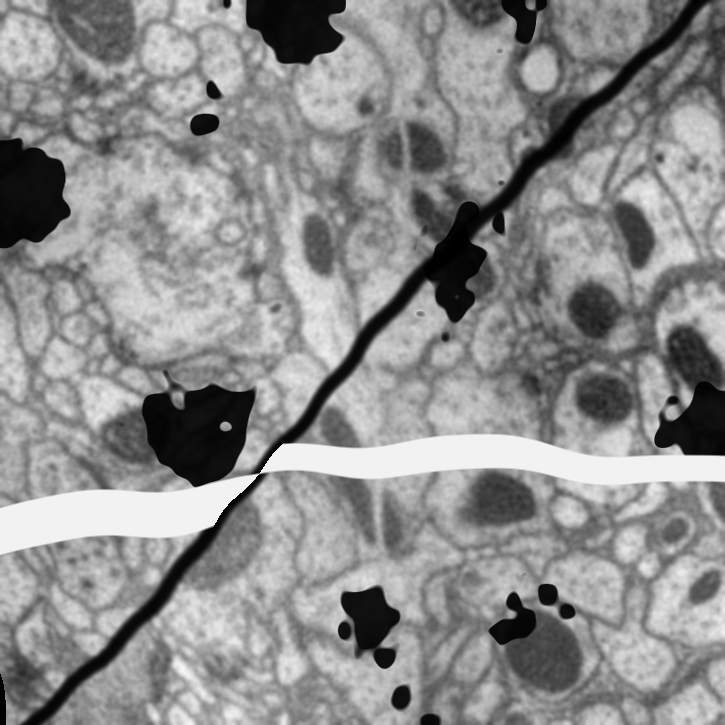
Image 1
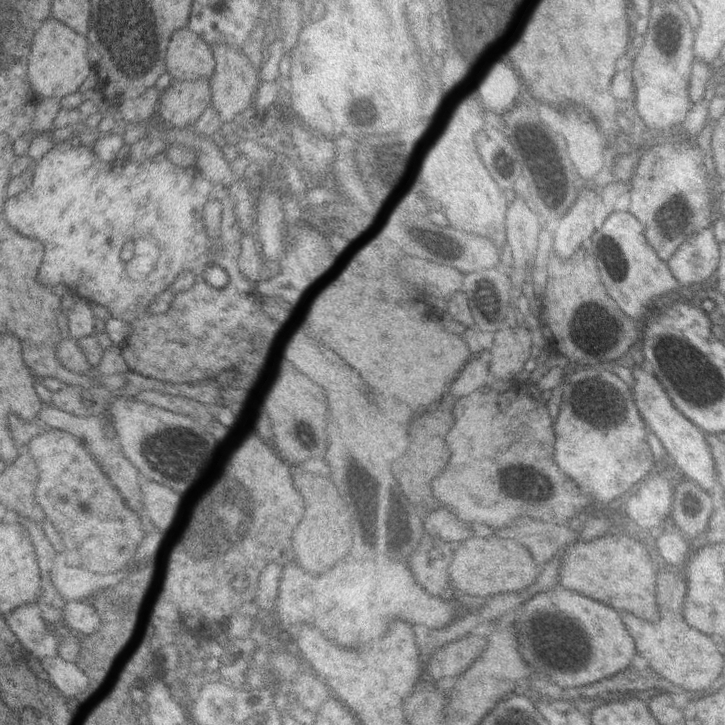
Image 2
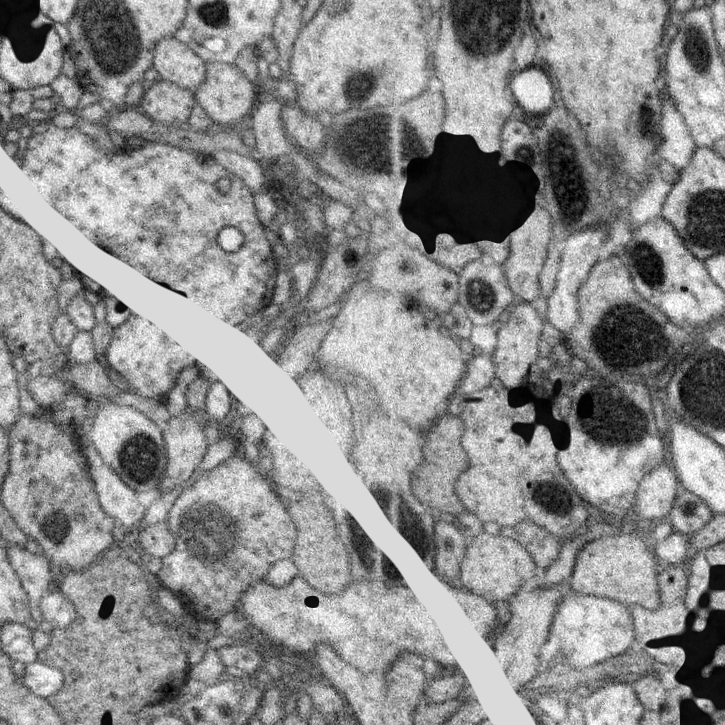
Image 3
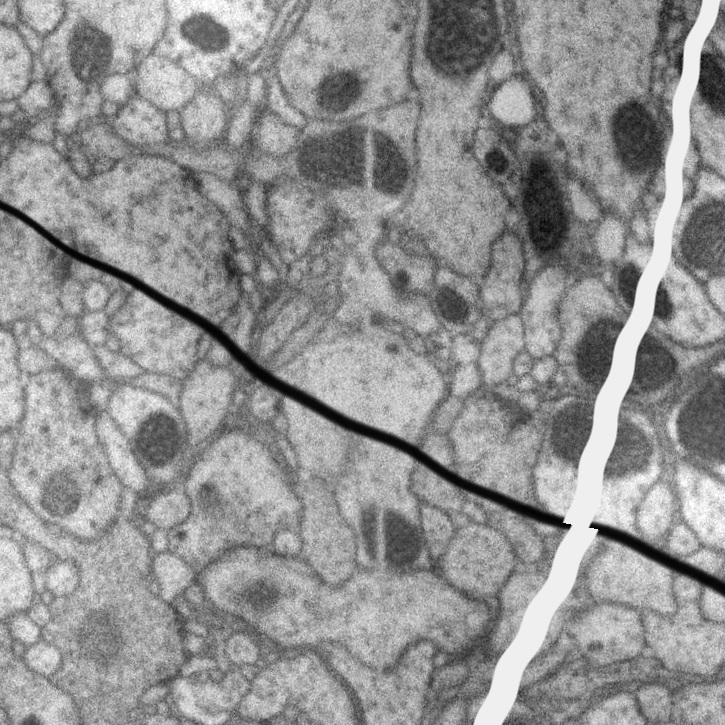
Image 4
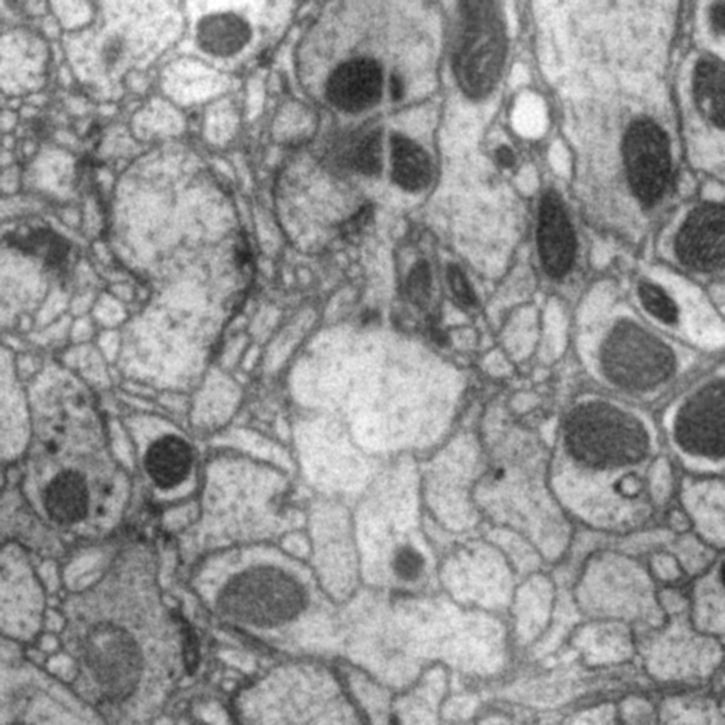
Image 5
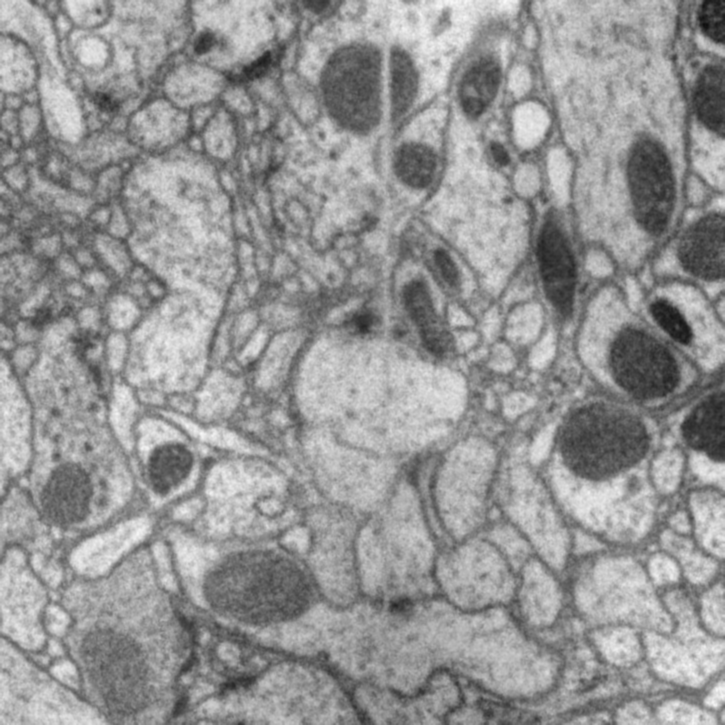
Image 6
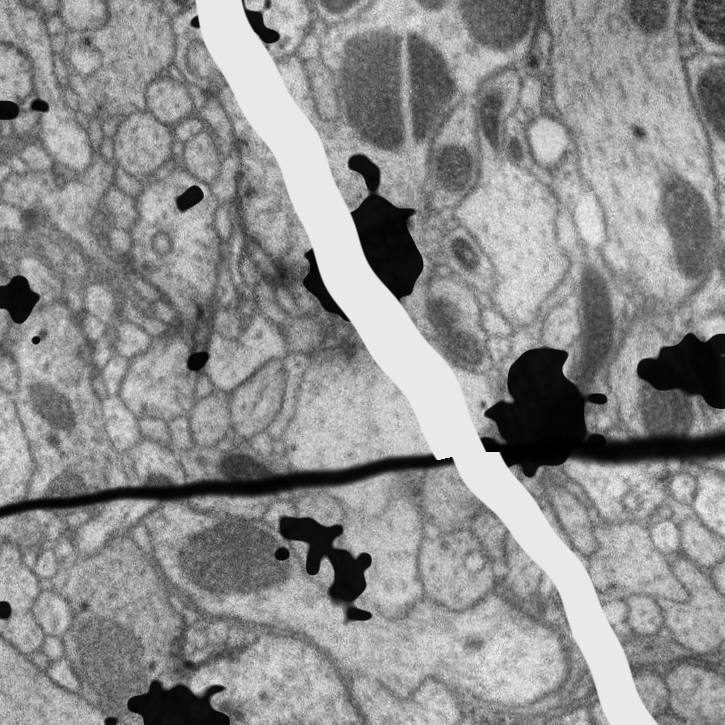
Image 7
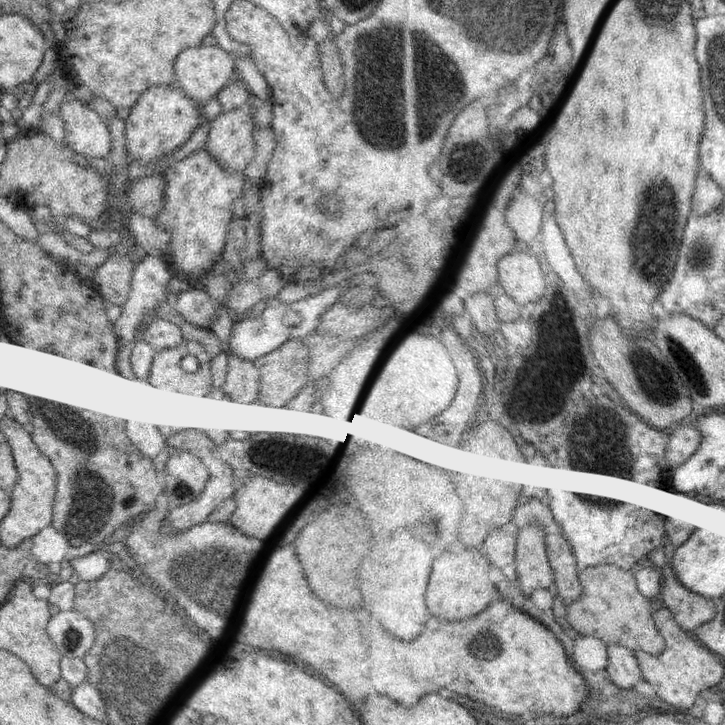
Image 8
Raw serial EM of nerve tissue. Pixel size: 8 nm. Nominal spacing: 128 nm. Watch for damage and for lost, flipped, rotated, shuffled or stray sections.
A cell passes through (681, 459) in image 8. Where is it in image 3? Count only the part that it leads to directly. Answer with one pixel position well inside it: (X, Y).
(658, 494)

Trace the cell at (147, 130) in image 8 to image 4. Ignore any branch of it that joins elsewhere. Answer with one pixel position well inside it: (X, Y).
(140, 123)

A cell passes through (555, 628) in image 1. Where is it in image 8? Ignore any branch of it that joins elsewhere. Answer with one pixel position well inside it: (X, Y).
(626, 668)

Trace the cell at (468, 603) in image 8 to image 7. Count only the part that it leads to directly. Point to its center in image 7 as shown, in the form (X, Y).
(459, 571)

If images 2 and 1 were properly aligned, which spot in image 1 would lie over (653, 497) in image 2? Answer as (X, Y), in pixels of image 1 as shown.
(636, 525)

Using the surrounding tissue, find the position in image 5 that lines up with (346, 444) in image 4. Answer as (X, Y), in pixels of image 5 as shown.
(350, 460)

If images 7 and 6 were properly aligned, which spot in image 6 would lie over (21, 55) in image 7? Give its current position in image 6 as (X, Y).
(30, 50)

